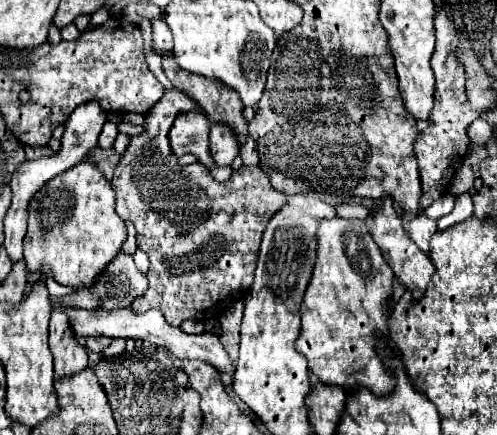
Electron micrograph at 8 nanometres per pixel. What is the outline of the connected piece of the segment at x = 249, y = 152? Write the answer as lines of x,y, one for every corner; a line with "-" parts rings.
248,137
246,143
240,148
240,156
246,166
257,166
259,154
255,141

